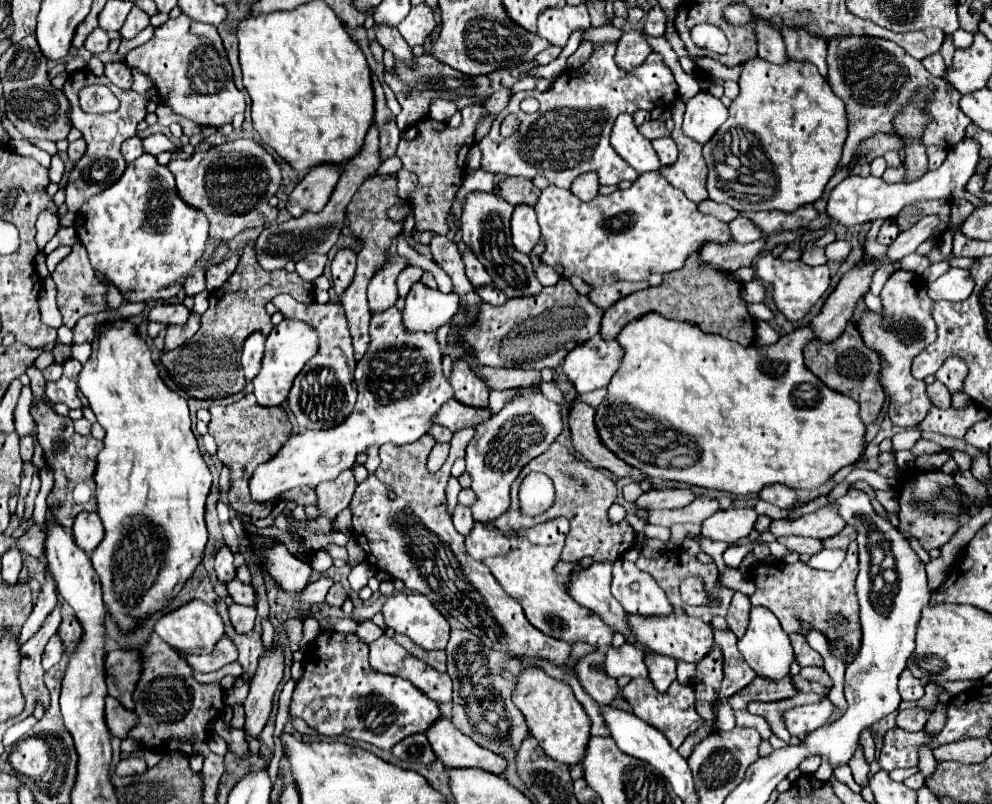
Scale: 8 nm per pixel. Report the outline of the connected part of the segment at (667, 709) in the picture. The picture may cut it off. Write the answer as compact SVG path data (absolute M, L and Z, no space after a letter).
M634 678L624 690L624 698L628 700L628 704L632 706L634 714L644 720L646 724L654 726L656 730L660 730L668 742L672 744L672 748L680 748L680 744L684 742L684 738L688 734L692 734L696 728L700 728L704 724L704 720L698 716L696 708L694 708L694 688L688 684L688 686L682 686L678 682L674 682L666 694L662 692L656 692L656 688L652 688L652 682L648 678Z

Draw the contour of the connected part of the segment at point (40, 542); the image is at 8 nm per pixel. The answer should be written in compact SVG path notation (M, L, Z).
M34 524L22 536L20 548L34 558L42 558L44 556L44 542L46 542L46 524L40 524L40 526Z

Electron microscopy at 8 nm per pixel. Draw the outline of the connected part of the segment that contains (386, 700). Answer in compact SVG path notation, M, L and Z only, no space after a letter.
M320 632L312 642L312 654L306 654L304 676L294 688L290 718L283 732L301 740L302 734L292 728L292 720L302 718L308 726L322 730L326 736L344 734L382 750L392 750L394 744L406 736L426 732L440 718L438 704L424 698L408 680L372 672L368 664L368 644L356 634L342 634L342 638L332 636L334 632Z

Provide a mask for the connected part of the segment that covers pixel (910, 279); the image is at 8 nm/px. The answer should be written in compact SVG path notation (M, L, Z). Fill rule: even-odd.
M896 270L888 280L886 286L880 292L882 298L882 314L876 314L872 310L864 310L862 318L856 322L856 328L860 336L864 338L864 344L874 350L880 356L880 384L890 394L890 406L888 416L894 426L902 428L914 428L918 426L926 414L930 412L930 400L926 396L926 382L916 380L910 374L910 366L914 356L918 356L928 344L936 340L936 324L932 318L932 298L928 296L926 282L922 276L914 272Z

